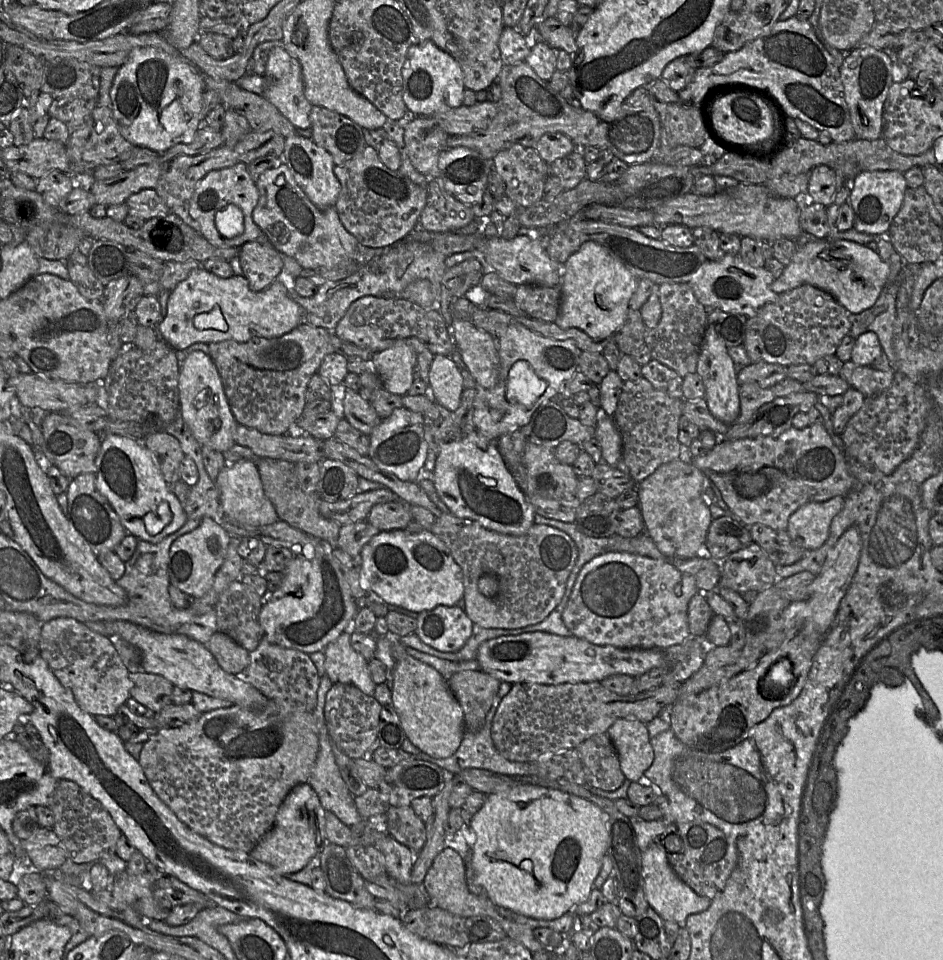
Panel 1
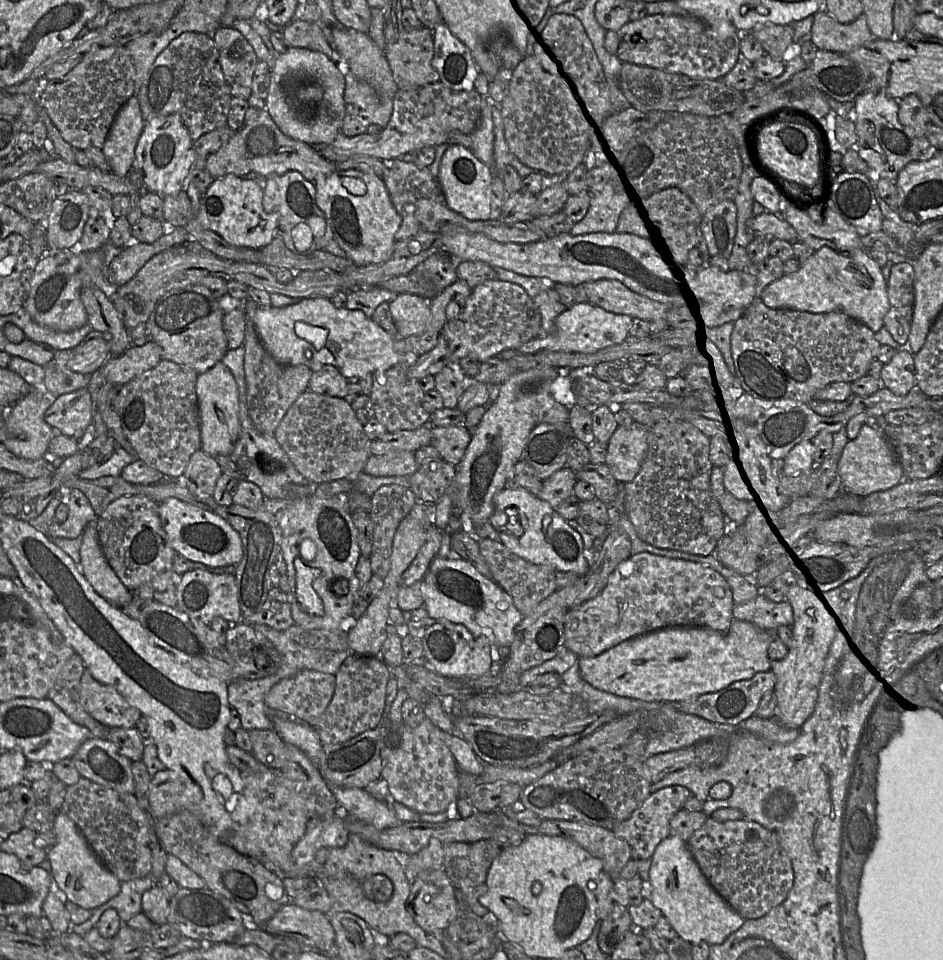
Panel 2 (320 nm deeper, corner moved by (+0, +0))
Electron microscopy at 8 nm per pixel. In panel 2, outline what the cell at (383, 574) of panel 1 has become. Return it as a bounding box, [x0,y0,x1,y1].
[421,556,523,648]

